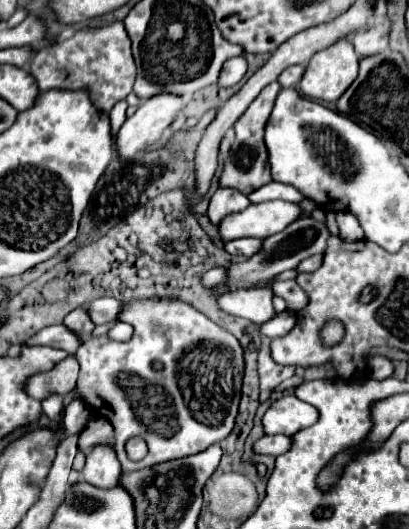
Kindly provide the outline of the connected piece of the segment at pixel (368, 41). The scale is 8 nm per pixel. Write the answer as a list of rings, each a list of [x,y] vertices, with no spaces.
[[[375,25],[371,29],[355,33],[353,47],[355,47],[359,57],[363,57],[363,55],[377,55],[377,53],[387,49],[387,35],[389,35],[387,27]]]

